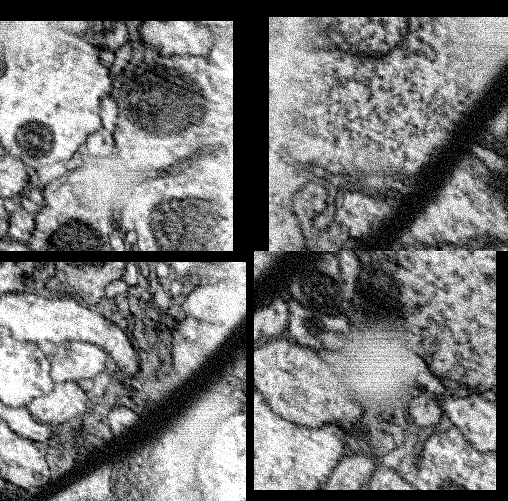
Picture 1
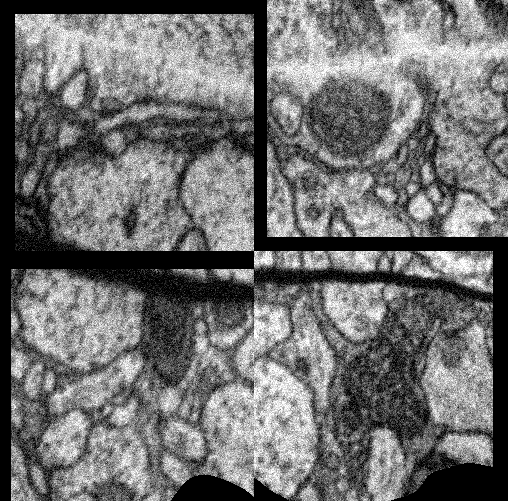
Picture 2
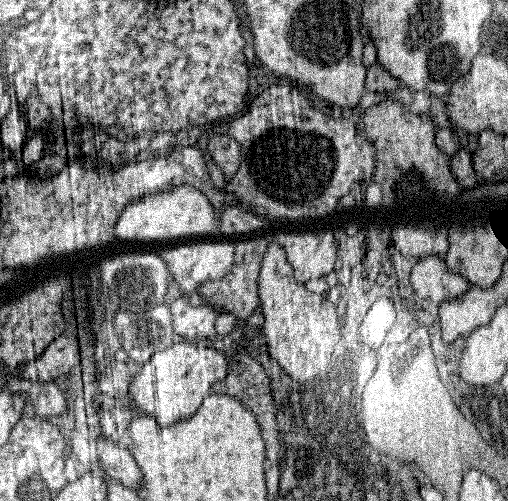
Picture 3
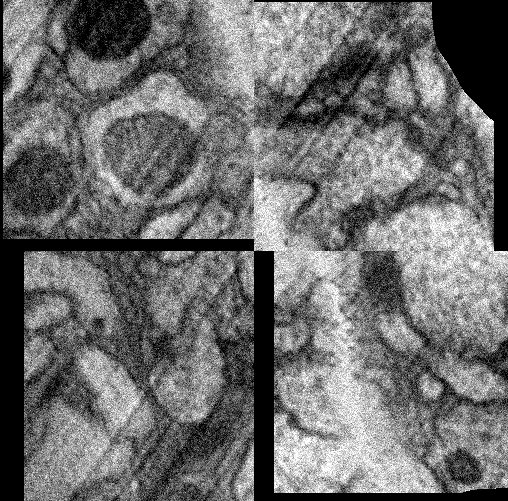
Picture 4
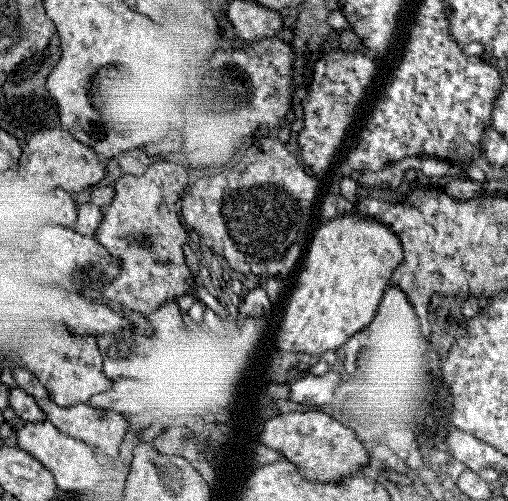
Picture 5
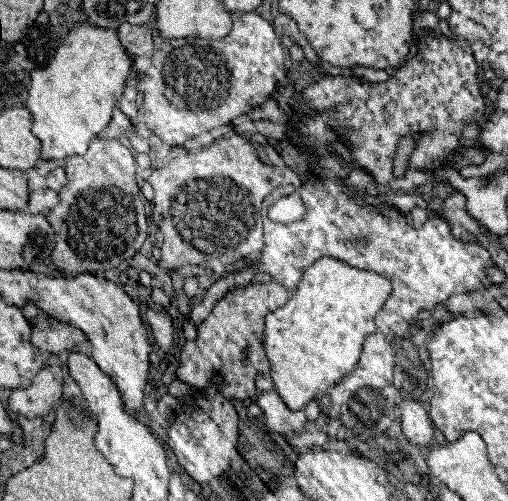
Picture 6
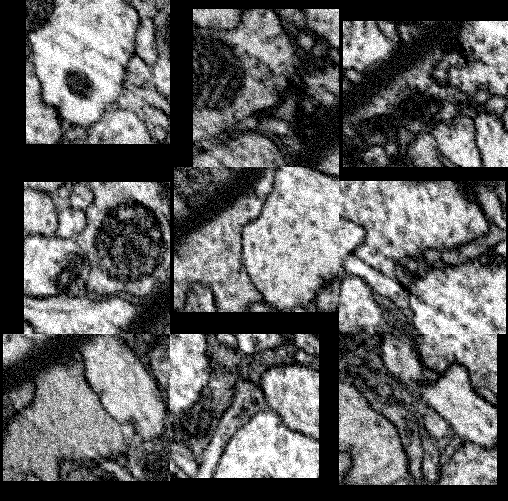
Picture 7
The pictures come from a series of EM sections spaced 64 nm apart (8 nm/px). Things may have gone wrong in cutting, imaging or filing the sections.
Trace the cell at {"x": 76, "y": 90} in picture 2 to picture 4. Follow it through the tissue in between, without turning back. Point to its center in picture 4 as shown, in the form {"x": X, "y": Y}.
{"x": 397, "y": 85}

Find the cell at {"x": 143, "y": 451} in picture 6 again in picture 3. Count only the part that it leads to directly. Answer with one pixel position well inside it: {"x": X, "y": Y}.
{"x": 374, "y": 327}

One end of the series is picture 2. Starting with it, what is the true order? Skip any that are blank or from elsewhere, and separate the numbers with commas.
2, 5, 3, 1, 4, 7, 6

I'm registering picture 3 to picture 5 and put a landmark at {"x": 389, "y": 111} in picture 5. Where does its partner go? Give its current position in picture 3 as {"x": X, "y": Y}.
{"x": 111, "y": 74}

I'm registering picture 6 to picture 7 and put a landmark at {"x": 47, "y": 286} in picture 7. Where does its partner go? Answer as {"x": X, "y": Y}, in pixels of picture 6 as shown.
{"x": 14, "y": 258}

